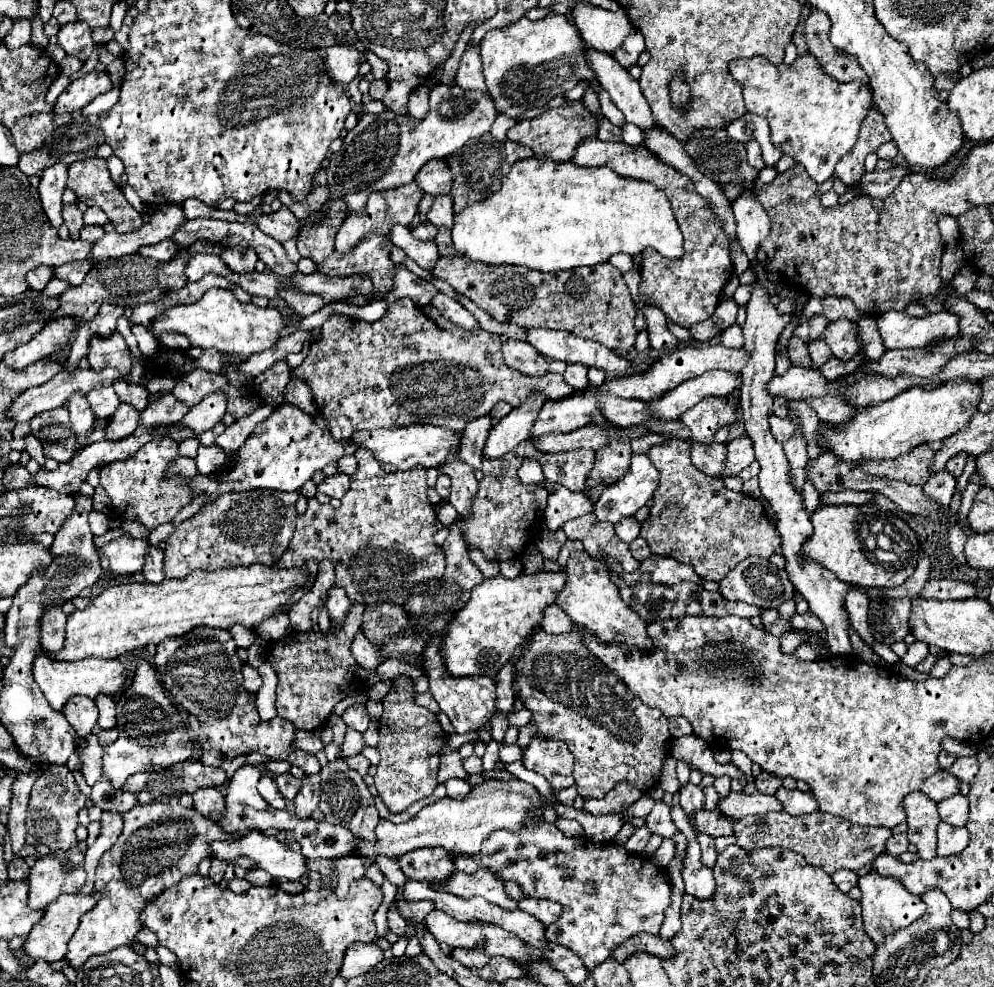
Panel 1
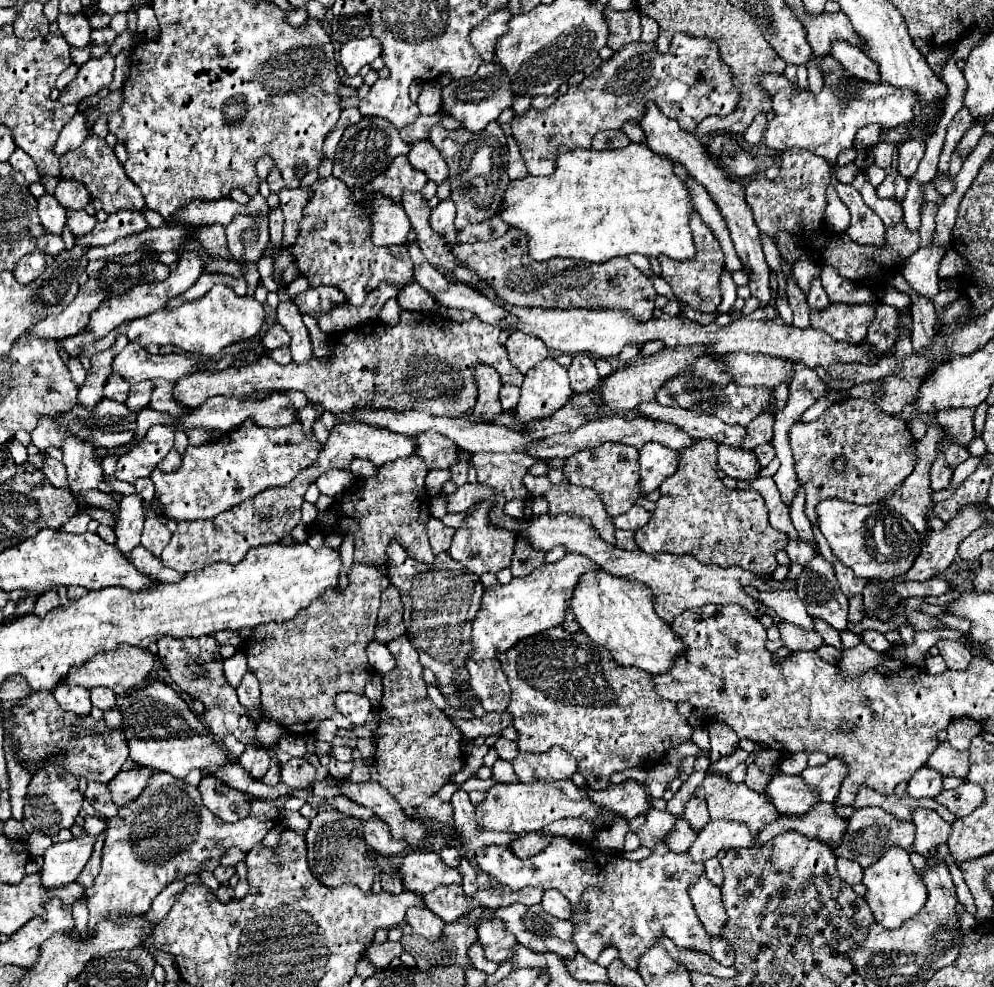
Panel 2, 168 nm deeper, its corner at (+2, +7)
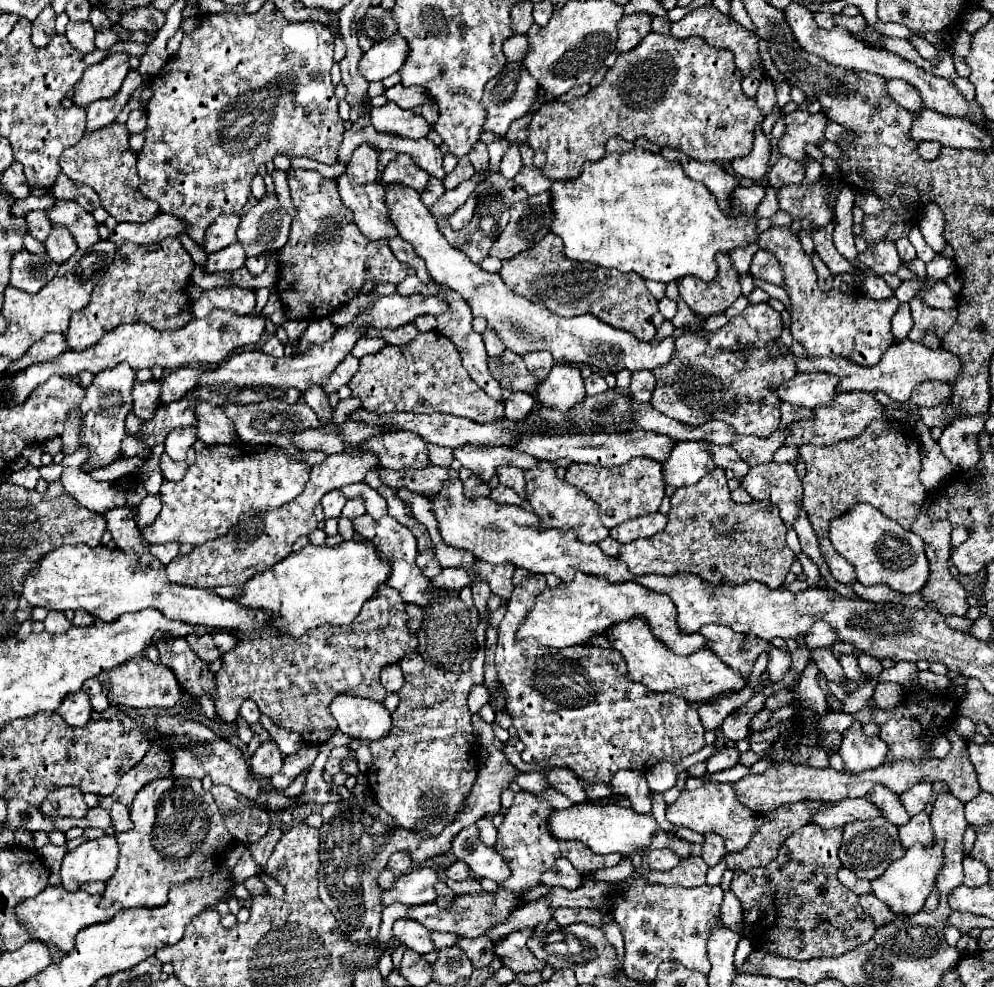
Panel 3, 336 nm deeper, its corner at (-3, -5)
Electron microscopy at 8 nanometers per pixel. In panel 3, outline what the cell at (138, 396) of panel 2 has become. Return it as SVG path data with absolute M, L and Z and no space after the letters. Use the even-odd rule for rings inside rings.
M180 368L176 372L172 372L170 376L162 378L160 384L164 388L164 402L174 402L174 400L180 400L186 392L192 390L192 386L196 386L196 378L200 378L200 374L204 374L204 370L210 370L210 368Z

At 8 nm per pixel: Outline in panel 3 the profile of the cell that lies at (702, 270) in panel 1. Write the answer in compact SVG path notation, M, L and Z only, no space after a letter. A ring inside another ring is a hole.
M720 254L718 266L718 276L712 282L702 282L694 276L680 278L680 296L694 312L712 316L724 312L736 298L742 296L738 272L734 270L730 256Z

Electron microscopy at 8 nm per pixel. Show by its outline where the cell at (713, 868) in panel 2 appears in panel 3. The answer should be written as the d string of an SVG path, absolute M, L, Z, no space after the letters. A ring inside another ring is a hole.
M726 892L724 894L724 902L722 902L722 922L724 926L742 926L744 920L744 912L740 910L740 900L732 894Z

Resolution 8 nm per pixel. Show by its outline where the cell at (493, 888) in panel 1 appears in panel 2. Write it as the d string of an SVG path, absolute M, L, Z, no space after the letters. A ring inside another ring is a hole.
M427 850L409 852L401 862L401 872L405 876L403 886L415 894L429 894L439 884L461 884L463 876L457 868L447 866L439 854Z

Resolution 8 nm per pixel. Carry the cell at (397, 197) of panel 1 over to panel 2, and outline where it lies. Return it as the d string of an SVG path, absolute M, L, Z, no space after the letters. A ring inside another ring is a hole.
M399 156L391 162L391 166L379 174L379 178L373 178L367 182L367 188L363 188L369 196L373 192L379 192L383 198L389 198L391 202L399 202L407 190L419 192L427 182L427 176L419 170L415 170L405 156Z

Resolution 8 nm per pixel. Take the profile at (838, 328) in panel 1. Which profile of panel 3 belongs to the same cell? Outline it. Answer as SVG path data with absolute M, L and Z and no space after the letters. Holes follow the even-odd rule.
M770 226L758 238L760 250L774 254L784 272L784 290L790 298L790 316L792 326L790 334L796 342L800 342L810 356L844 356L860 366L874 366L880 362L884 350L892 346L892 330L890 320L900 304L896 296L886 300L872 300L862 292L840 292L832 288L830 292L822 292L818 288L816 270L812 260L806 256L798 236L792 228L776 228Z

